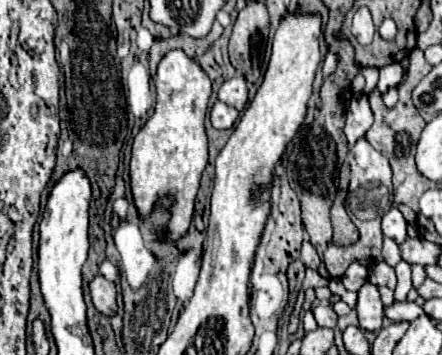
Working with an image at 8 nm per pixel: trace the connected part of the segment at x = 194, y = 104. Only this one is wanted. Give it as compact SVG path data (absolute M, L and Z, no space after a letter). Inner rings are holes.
M176 48L164 54L158 64L154 78L156 86L156 108L146 120L132 144L130 178L136 208L146 216L158 196L172 196L172 220L168 224L168 238L178 240L186 234L192 212L194 198L200 186L200 174L208 162L208 138L204 132L204 118L208 110L208 98L212 94L212 82L208 74L200 68L196 60L186 56L184 50Z

